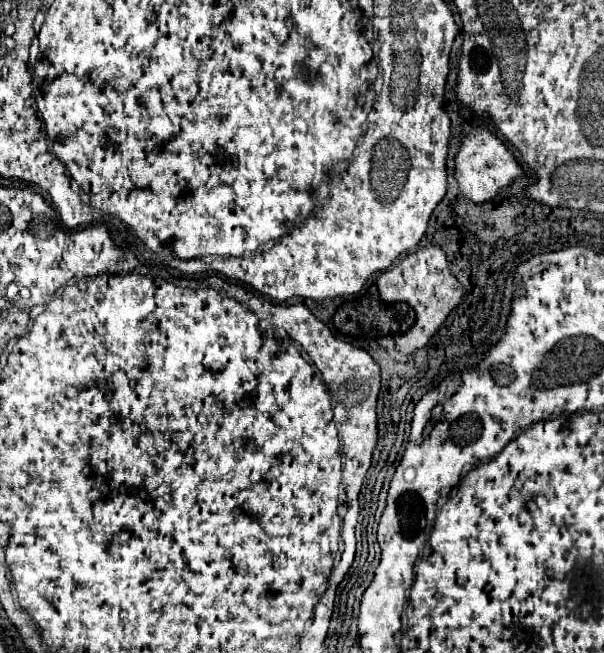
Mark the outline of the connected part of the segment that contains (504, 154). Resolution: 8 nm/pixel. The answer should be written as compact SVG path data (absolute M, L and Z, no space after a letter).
M476 126L470 130L470 134L466 134L454 156L454 176L464 196L468 196L472 202L486 202L492 200L500 190L510 188L518 178L522 178L524 170L508 150L508 146L490 128Z

